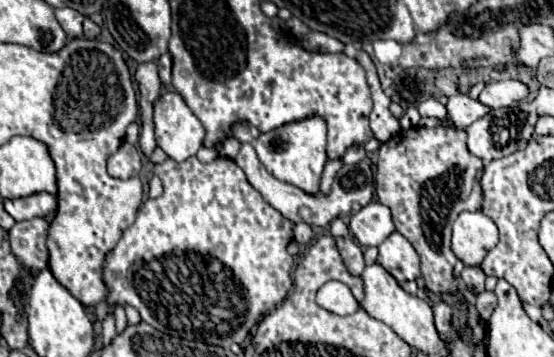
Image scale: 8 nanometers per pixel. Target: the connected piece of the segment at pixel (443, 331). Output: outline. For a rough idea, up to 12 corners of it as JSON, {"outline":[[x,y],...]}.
{"outline":[[434,308],[434,322],[444,340],[452,336],[452,308]]}

